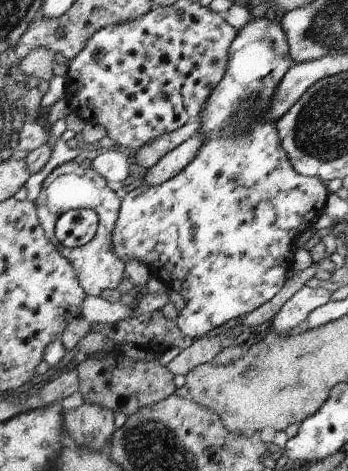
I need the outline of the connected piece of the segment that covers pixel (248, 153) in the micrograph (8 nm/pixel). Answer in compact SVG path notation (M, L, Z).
M280 16L276 19L266 19L266 17L259 20L252 19L241 28L240 35L232 43L227 73L224 75L223 81L212 91L211 97L204 103L203 110L200 111L202 118L200 118L200 126L195 135L202 136L202 144L197 155L179 173L176 173L175 177L169 178L165 183L158 186L141 185L127 192L115 229L112 231L113 251L121 261L124 261L125 265L133 260L144 263L149 268L152 277L157 277L165 284L167 291L181 294L185 304L175 321L178 328L193 339L207 337L233 323L245 321L248 313L257 308L263 308L264 303L273 299L281 291L285 275L293 269L293 255L295 255L293 241L297 239L299 233L313 228L325 209L327 187L321 183L320 177L303 177L300 172L296 171L287 152L282 148L277 121L267 119L267 111L270 109L269 101L281 85L284 75L295 65L288 44L288 36L281 27L281 20Z

